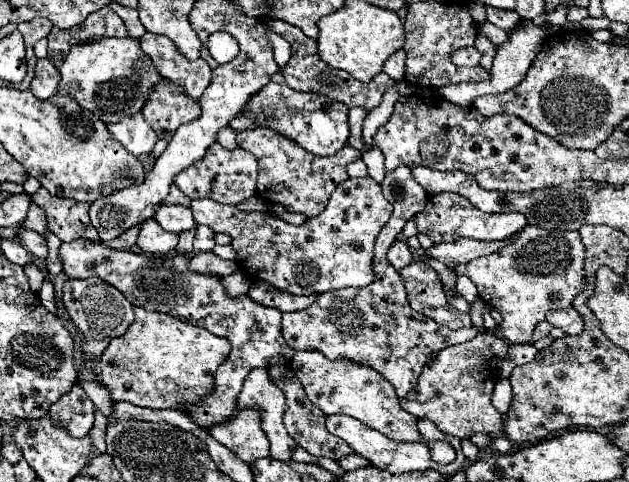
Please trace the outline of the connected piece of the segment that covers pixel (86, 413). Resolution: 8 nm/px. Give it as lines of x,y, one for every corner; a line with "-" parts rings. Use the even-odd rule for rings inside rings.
75,385
63,399
49,407
49,413
57,425
65,427
73,437
85,437
93,427
95,405
85,395
81,385

